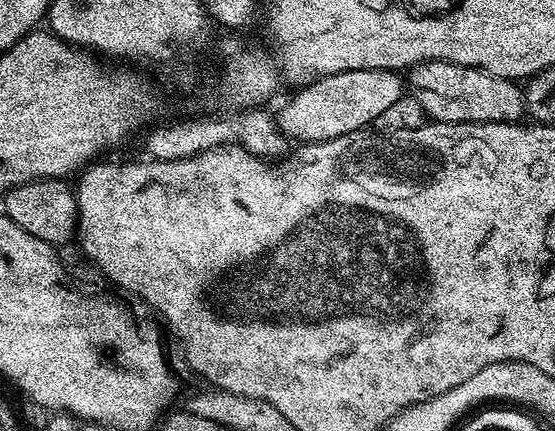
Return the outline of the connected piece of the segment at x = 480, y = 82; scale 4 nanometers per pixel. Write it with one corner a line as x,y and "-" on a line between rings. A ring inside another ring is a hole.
421,62
406,71
405,86
410,97
425,108
428,119
437,122
519,122
525,114
525,94
520,83
493,76
478,66
462,66
452,62

